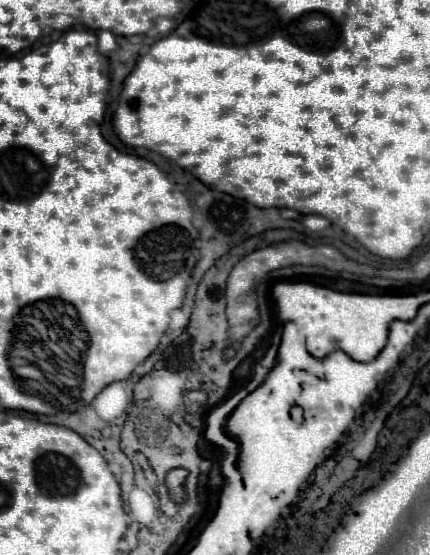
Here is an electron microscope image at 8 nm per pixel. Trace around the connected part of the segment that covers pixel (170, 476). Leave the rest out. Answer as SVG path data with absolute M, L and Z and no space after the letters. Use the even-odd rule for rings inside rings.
M172 468L172 470L166 472L168 496L170 496L170 500L176 502L176 504L184 504L184 502L188 500L186 478L188 478L188 470L186 470L186 468Z

